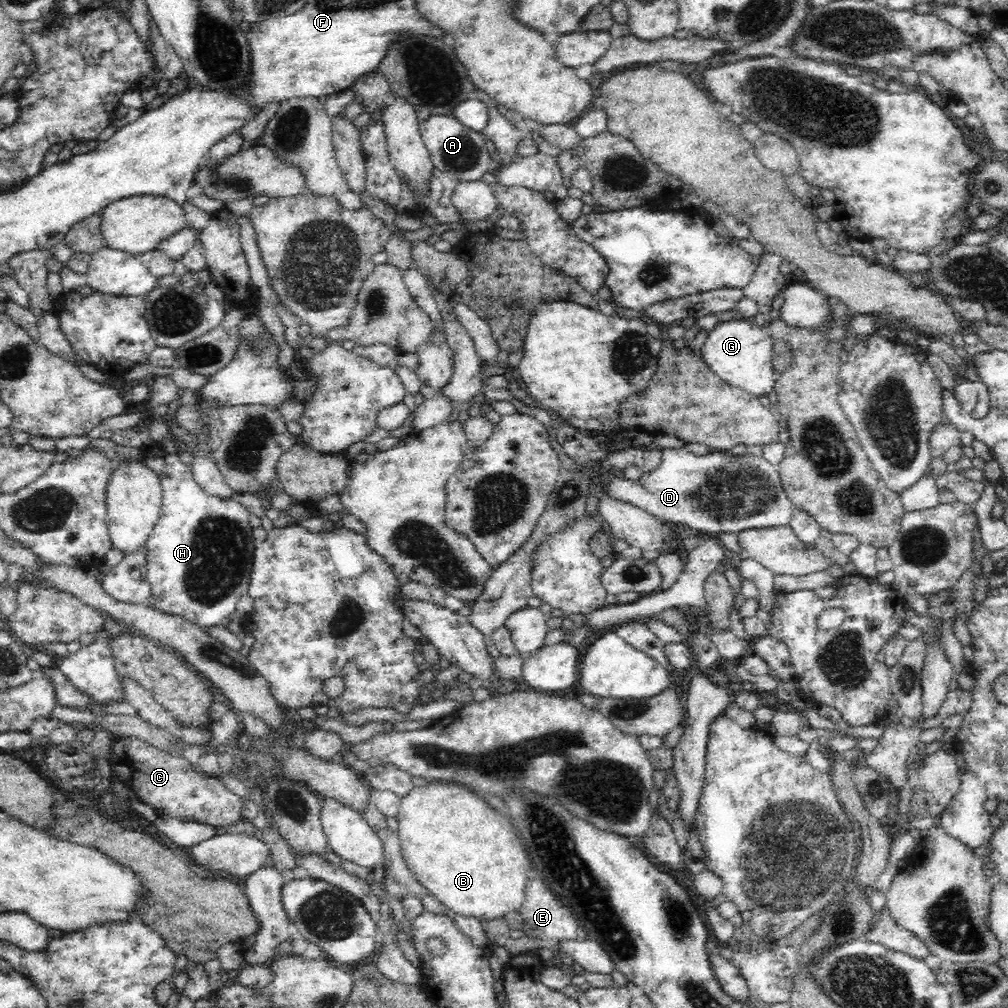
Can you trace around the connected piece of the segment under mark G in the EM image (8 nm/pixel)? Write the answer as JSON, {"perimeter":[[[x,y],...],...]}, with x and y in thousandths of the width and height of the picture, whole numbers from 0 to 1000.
{"perimeter":[[[730,314],[713,319],[702,330],[695,350],[702,365],[717,379],[737,385],[750,394],[760,394],[766,389],[773,373],[767,363],[767,337],[758,329],[758,324],[751,322],[747,317]]]}

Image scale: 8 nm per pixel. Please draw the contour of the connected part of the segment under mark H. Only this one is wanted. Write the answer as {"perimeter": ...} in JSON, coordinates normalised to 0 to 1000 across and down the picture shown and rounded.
{"perimeter":[[[163,445],[160,446],[160,451],[147,451],[143,450],[142,456],[145,457],[147,461],[157,470],[159,477],[161,478],[162,485],[162,495],[160,498],[159,512],[156,516],[153,524],[151,525],[151,530],[147,532],[146,536],[146,574],[149,578],[149,588],[147,593],[145,593],[144,599],[149,603],[154,603],[159,605],[159,607],[164,607],[168,609],[173,609],[175,611],[181,611],[192,618],[198,620],[198,622],[212,622],[215,620],[222,619],[226,616],[228,610],[234,607],[234,597],[240,589],[245,589],[247,584],[247,579],[249,576],[249,567],[251,563],[251,548],[253,547],[252,535],[250,535],[251,522],[248,521],[247,508],[242,503],[234,497],[232,494],[228,496],[215,495],[214,493],[208,492],[192,477],[191,469],[189,468],[189,461],[183,459],[181,455],[176,450],[165,449]]]}

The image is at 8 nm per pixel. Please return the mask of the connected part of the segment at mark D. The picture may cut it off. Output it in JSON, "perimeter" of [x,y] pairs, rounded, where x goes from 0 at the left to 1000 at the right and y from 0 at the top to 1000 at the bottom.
{"perimeter":[[[657,444],[658,453],[652,464],[639,467],[635,476],[621,476],[611,472],[603,478],[603,494],[629,501],[659,519],[668,518],[672,524],[712,532],[714,528],[732,530],[736,527],[752,524],[768,524],[782,521],[786,512],[787,501],[778,486],[772,464],[757,452],[738,450],[726,452],[718,446],[706,446],[701,449],[683,448],[683,445]]]}

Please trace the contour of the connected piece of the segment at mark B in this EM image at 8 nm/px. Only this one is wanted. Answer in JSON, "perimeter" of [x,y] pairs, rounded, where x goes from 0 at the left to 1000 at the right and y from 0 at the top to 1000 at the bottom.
{"perimeter":[[[425,775],[422,780],[409,781],[398,792],[392,813],[396,820],[398,849],[411,872],[450,906],[471,909],[476,914],[490,913],[516,901],[521,893],[522,875],[528,857],[518,833],[510,827],[506,813],[502,813],[502,810],[498,810],[494,804],[486,802],[472,788],[451,776]]]}

